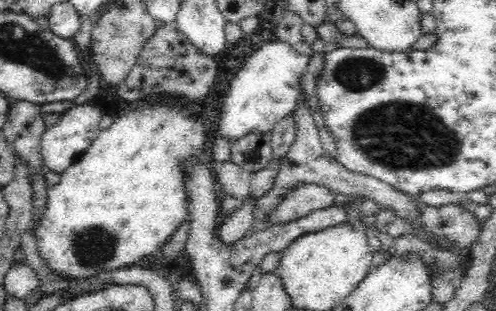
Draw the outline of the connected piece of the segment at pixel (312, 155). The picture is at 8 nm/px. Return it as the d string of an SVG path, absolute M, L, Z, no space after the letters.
M300 101L293 115L295 115L295 119L297 119L297 129L299 129L299 134L297 134L298 140L291 148L289 154L286 155L286 158L279 164L279 170L276 172L269 190L248 203L249 207L252 209L251 218L248 227L244 230L244 235L241 240L247 241L253 232L257 232L263 228L269 221L269 216L277 212L277 208L281 206L281 202L285 200L285 196L287 196L293 188L297 188L299 184L305 184L306 186L323 184L327 185L327 187L331 187L331 189L335 189L339 195L370 198L377 202L380 207L391 205L391 207L395 207L395 209L399 211L399 215L401 215L406 222L414 217L415 201L410 200L401 191L395 190L391 185L375 176L346 170L341 162L332 159L325 150L323 150L318 129L315 123L313 123L307 104L304 105L302 101Z

